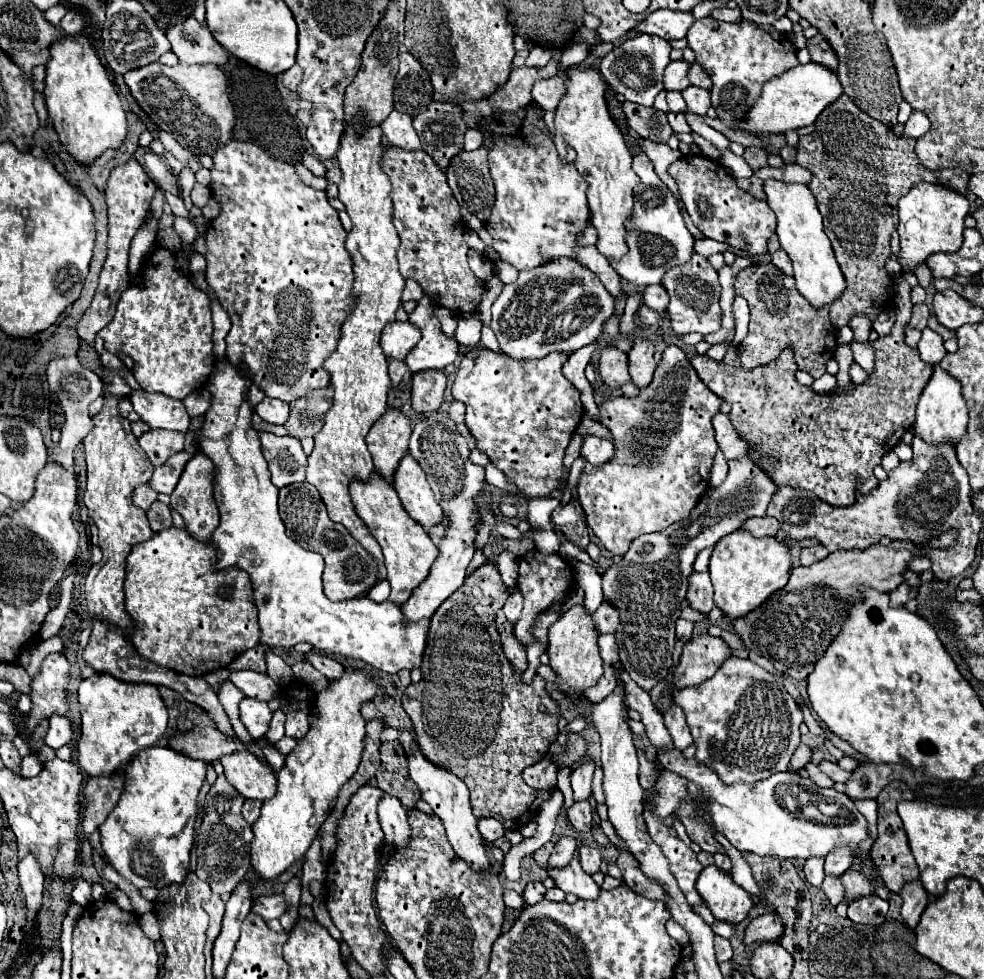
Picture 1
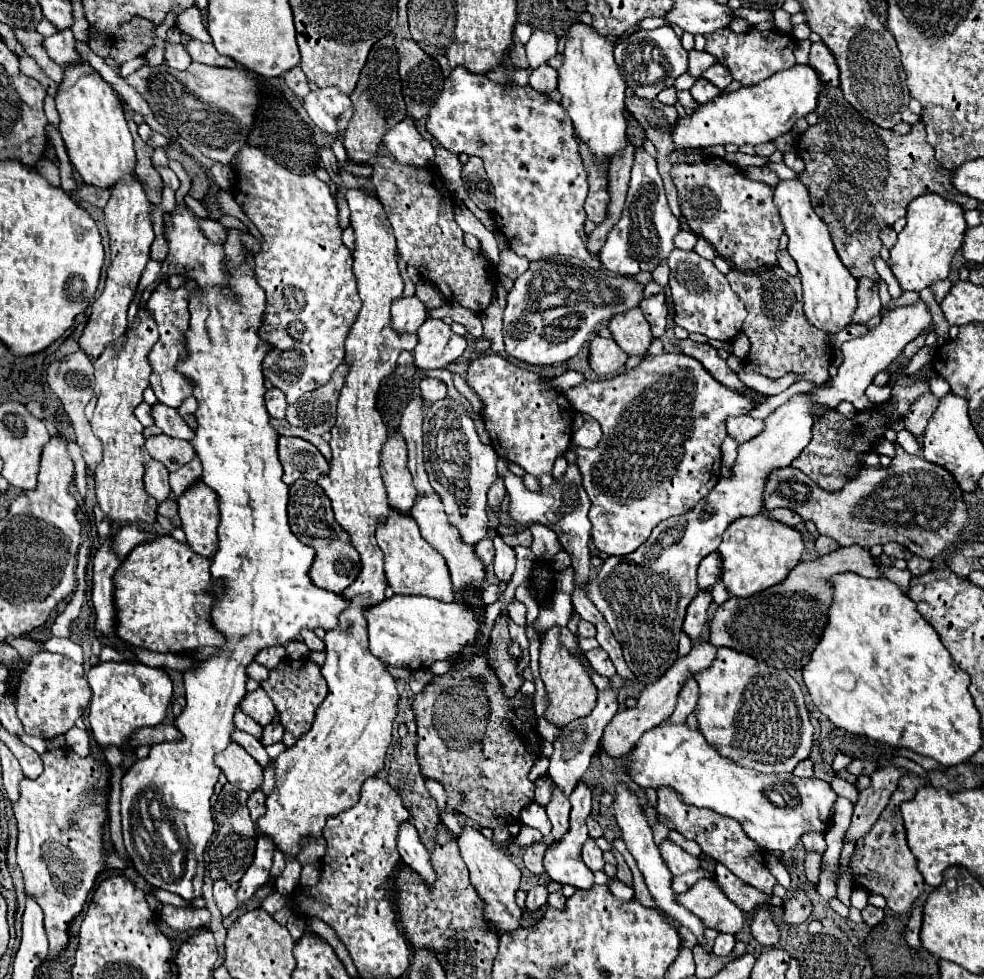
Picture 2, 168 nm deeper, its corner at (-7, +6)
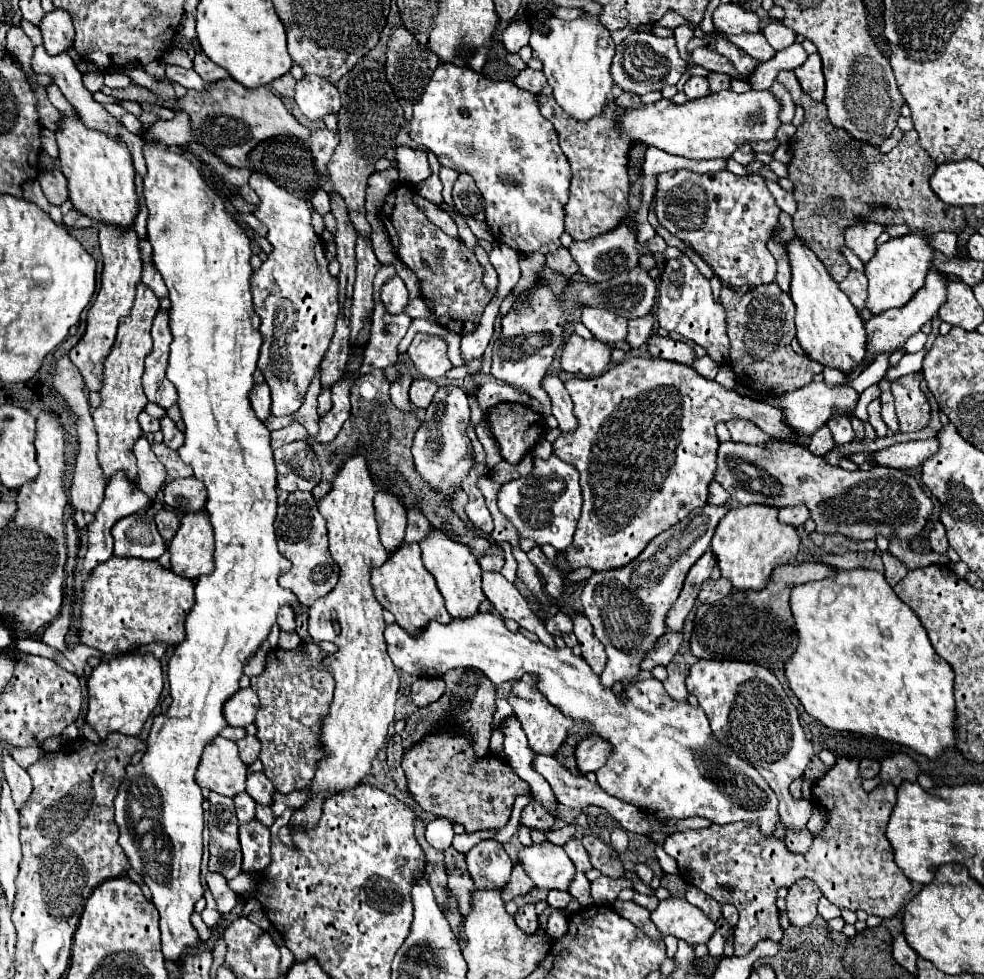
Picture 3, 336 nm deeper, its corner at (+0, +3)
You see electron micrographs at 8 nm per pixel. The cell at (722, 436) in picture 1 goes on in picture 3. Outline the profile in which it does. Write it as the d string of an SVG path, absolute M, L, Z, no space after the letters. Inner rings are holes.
M733 419L727 421L727 429L731 433L731 439L737 443L747 443L747 445L759 445L769 439L765 431L761 431L755 423L745 421L745 419Z

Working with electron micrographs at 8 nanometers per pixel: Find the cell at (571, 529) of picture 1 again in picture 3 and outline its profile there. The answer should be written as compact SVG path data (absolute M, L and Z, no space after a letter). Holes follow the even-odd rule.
M551 455L547 461L535 459L535 469L527 477L509 481L499 491L499 511L517 527L519 537L529 537L537 545L553 545L565 551L573 543L575 525L581 515L581 487L579 473L573 465Z

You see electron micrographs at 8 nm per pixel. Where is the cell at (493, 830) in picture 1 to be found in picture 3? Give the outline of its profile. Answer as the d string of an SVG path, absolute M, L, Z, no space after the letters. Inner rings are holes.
M485 839L467 853L467 869L475 881L475 887L495 889L509 883L513 861L499 841Z

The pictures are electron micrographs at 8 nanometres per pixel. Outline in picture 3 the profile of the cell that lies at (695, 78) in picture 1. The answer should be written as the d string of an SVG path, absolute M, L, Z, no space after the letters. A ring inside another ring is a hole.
M709 73L707 81L709 81L709 87L711 87L711 93L717 93L717 91L723 91L723 89L729 89L731 79L727 75L721 75L721 73Z

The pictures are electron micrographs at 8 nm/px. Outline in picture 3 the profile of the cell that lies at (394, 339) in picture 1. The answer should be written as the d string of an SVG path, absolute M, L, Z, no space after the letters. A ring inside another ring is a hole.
M393 277L391 281L387 281L381 287L381 303L385 305L387 313L391 313L391 315L405 311L407 303L409 303L409 293L407 293L405 283L399 277Z

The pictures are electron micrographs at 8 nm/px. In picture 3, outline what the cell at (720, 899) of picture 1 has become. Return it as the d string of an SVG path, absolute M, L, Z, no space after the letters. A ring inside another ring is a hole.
M679 897L659 901L651 919L663 935L675 935L677 939L685 939L689 945L707 943L717 931L717 925L699 907Z

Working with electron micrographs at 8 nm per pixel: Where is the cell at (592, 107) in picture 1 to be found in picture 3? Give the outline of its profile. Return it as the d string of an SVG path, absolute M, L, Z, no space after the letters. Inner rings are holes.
M549 17L545 19L545 25L549 27L547 33L533 27L529 45L533 57L543 63L543 73L553 87L555 101L575 121L589 121L603 115L613 89L611 61L615 55L615 43L611 41L611 33L599 25L597 17L577 17L573 21Z

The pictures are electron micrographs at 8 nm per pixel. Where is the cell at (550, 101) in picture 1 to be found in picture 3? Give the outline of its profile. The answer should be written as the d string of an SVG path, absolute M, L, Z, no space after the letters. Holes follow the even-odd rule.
M523 69L517 77L515 77L515 85L529 91L529 93L535 93L539 95L541 89L547 85L547 79L543 75L543 71L533 71L533 69Z

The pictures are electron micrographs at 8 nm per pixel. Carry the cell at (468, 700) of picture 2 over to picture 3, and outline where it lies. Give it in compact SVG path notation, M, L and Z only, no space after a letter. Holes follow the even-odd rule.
M437 731L437 733L427 735L423 741L415 743L403 755L403 771L407 775L409 793L421 805L423 811L433 813L437 817L445 817L453 823L461 823L467 829L467 833L505 827L511 817L511 807L515 803L515 797L529 793L529 785L515 775L515 771L511 769L511 765L507 765L505 759L501 759L493 753L487 753L485 757L479 759L475 755L475 749L471 745L471 737L467 737L467 733Z

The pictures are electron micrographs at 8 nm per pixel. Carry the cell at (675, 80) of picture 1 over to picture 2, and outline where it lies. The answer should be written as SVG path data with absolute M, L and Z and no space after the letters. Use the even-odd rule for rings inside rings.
M690 50L690 66L688 66L688 74L692 76L700 76L704 70L708 70L708 66L714 66L718 60L714 56L710 56L708 52L698 52L698 50Z

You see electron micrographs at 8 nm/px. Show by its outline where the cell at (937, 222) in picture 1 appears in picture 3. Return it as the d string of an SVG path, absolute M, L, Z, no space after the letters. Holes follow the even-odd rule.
M907 233L903 237L889 239L887 243L877 247L877 253L865 267L865 275L869 279L869 297L867 307L873 315L891 309L891 307L903 307L923 285L925 277L929 273L931 261L935 259L935 247L931 247L931 233Z

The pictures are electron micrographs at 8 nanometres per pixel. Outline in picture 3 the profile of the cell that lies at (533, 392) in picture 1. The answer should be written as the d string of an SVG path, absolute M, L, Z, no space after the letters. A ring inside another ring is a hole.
M503 401L497 405L499 407L491 407L487 413L493 439L499 445L501 457L511 465L519 465L519 461L545 437L545 417L531 407L523 409L521 403Z

